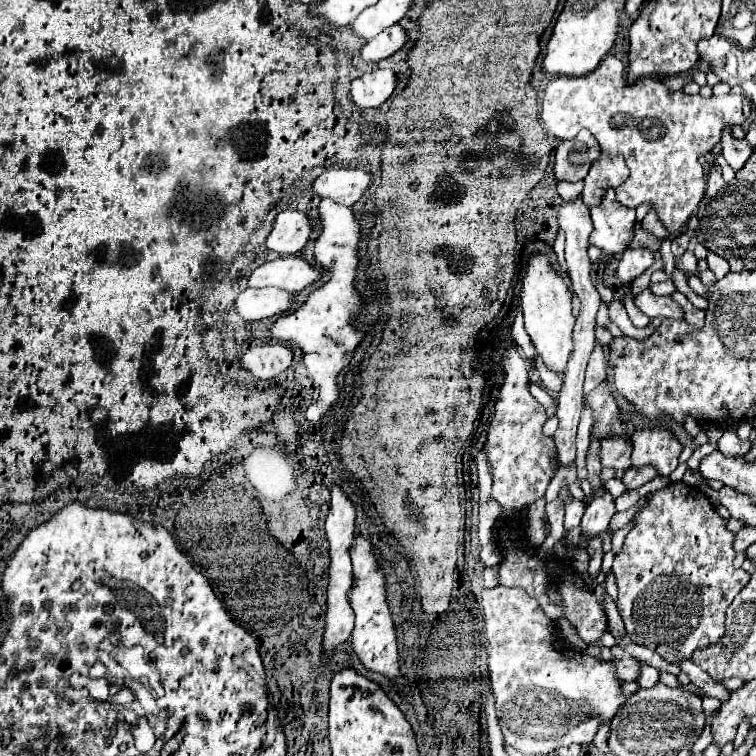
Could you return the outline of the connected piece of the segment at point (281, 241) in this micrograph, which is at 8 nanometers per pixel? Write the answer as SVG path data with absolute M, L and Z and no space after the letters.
M285 210L277 216L275 226L267 238L267 248L281 256L299 254L311 238L311 218L307 212Z

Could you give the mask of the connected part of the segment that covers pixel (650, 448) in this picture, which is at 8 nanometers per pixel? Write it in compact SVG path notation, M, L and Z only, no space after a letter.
M637 426L631 434L633 466L641 468L653 464L661 476L669 476L677 468L683 446L665 426Z

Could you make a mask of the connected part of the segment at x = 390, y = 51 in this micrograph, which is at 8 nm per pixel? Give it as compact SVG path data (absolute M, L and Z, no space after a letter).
M399 24L383 30L379 36L375 36L373 40L369 40L363 48L361 48L361 58L367 62L379 62L383 58L393 56L395 52L399 52L405 44L409 42L409 34L405 28L401 28Z

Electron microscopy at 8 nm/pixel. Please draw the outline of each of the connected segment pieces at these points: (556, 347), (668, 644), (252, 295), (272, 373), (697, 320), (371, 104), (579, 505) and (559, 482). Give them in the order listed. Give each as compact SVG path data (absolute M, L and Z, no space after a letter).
M535 254L527 260L523 268L523 292L521 292L521 308L525 316L525 330L531 336L531 342L545 362L545 366L559 376L563 376L563 370L567 370L567 360L571 358L573 350L573 324L575 316L571 312L571 290L567 288L565 280L553 272L549 260L543 254Z
M671 482L663 490L649 494L649 504L635 514L635 528L627 534L623 550L613 562L613 574L619 588L617 610L635 644L647 646L667 662L675 664L691 658L695 650L703 650L723 638L725 610L751 576L733 568L733 538L735 534L727 530L725 520L717 514L709 498L695 486Z
M247 288L235 300L239 316L245 320L267 320L291 310L295 294L279 288Z
M287 344L255 346L249 348L249 352L243 356L241 366L247 368L259 380L271 380L291 366L287 364L291 362L291 354L293 350Z
M675 292L673 294L673 300L679 302L679 306L685 310L685 322L697 326L697 330L701 330L705 326L705 312L703 310L697 310L681 292Z
M379 68L351 82L351 98L361 108L377 108L397 88L397 72L391 68Z
M572 498L565 505L564 528L565 532L579 526L585 512L584 502Z
M571 464L567 467L559 467L556 475L551 480L546 492L552 492L552 501L558 497L560 490L564 486L572 485L577 478L576 465Z

